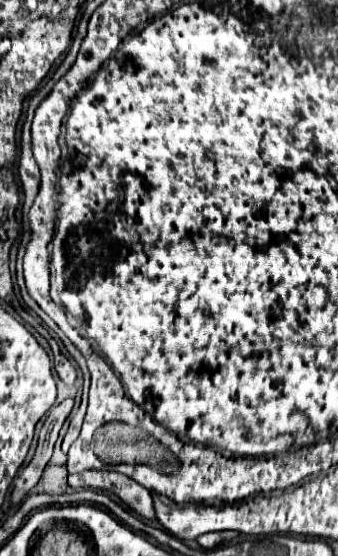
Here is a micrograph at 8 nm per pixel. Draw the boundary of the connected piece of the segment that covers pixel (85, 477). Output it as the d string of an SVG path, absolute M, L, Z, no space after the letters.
M83 471L77 475L69 475L69 487L113 491L133 511L137 511L145 519L155 519L155 505L151 493L127 475L115 471Z

